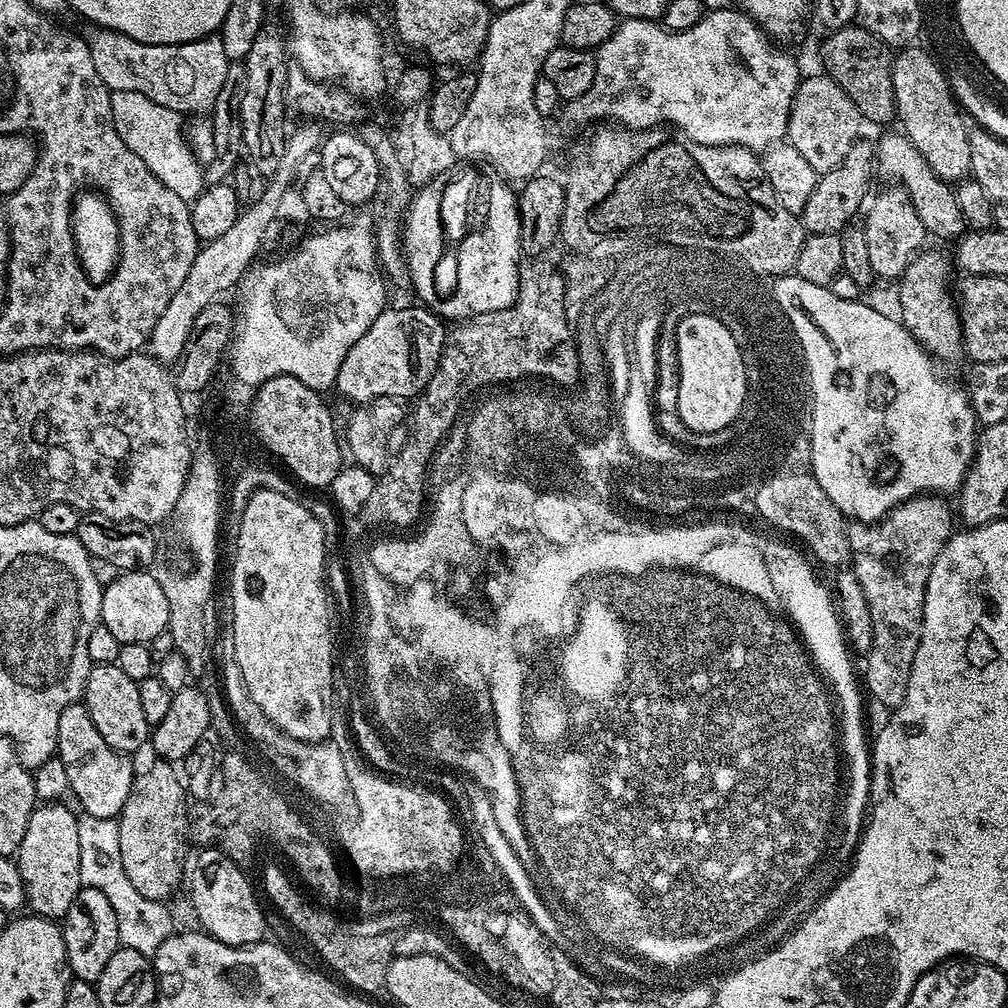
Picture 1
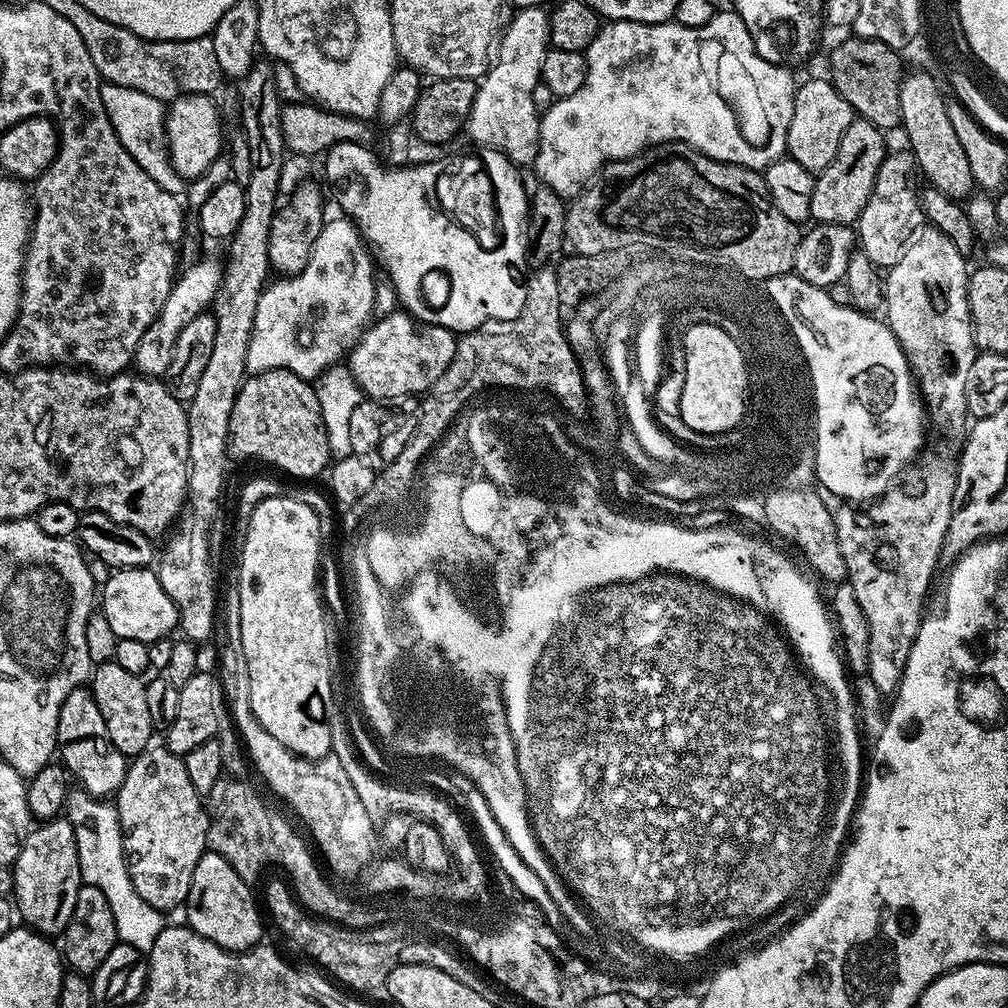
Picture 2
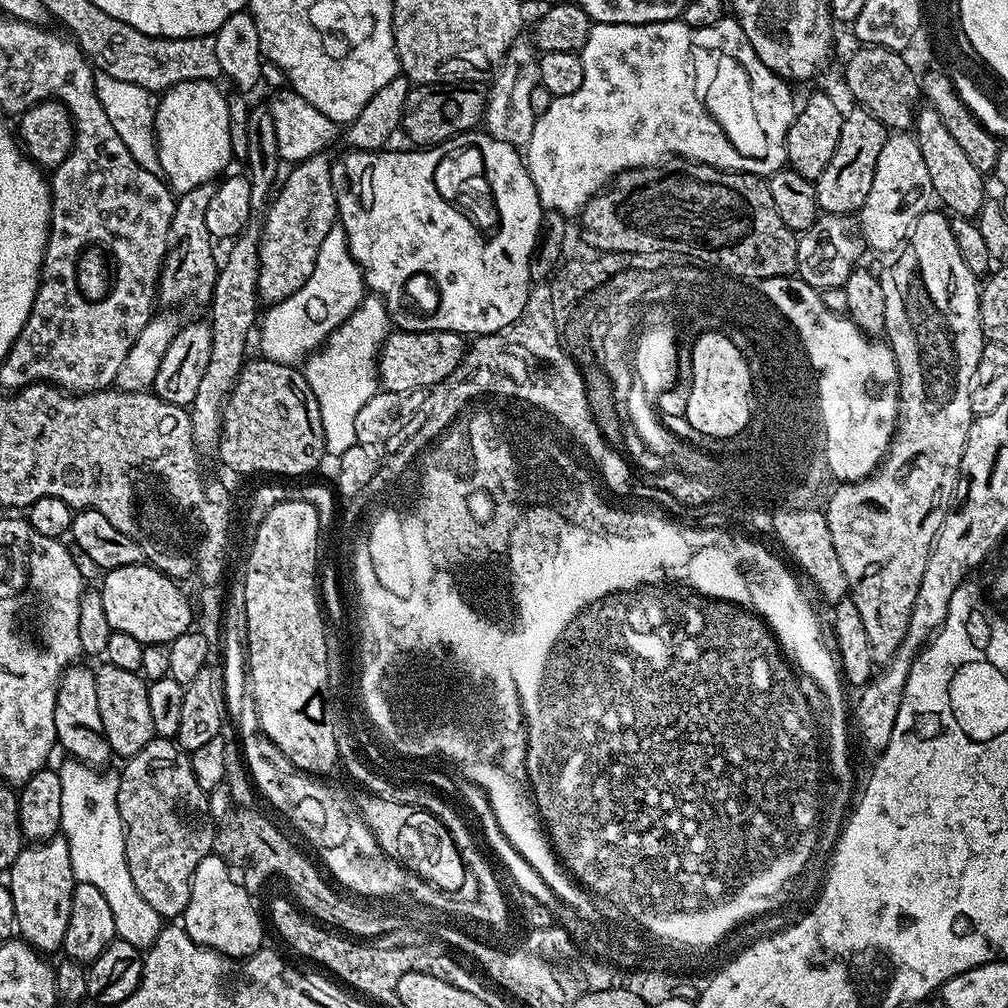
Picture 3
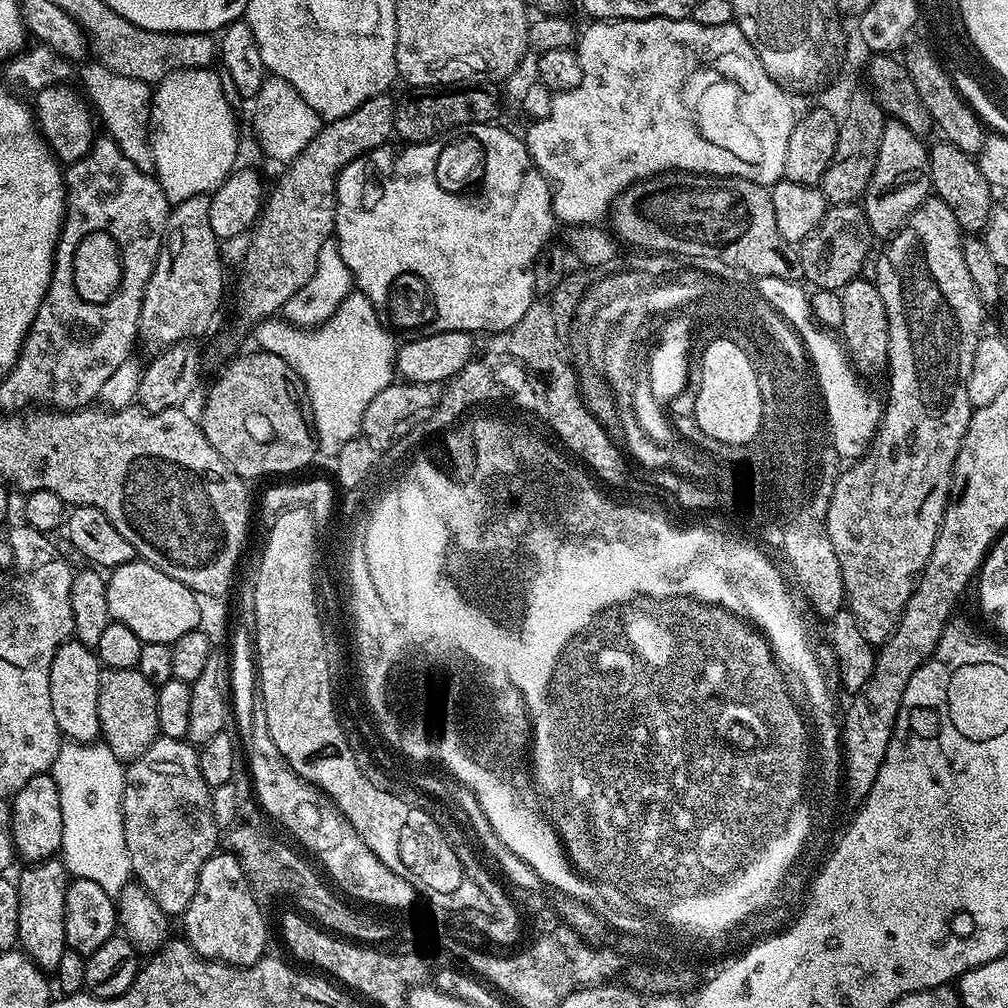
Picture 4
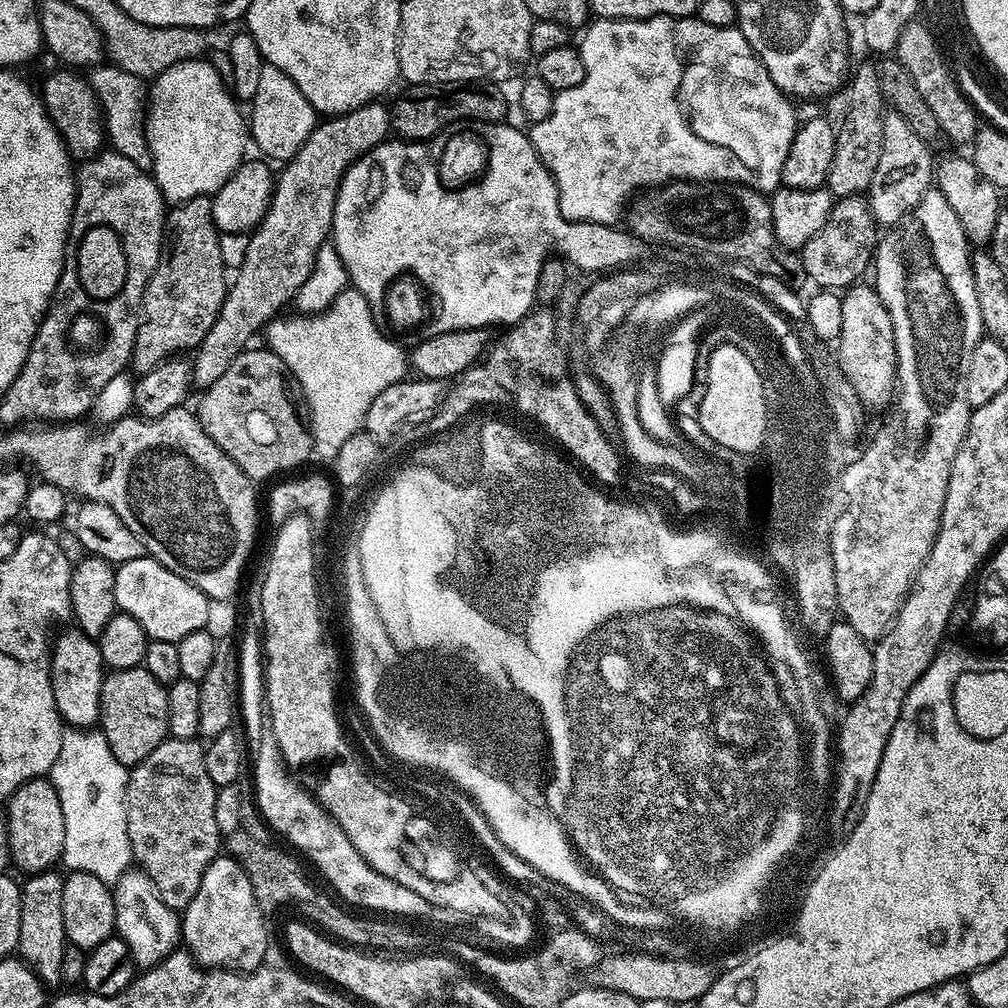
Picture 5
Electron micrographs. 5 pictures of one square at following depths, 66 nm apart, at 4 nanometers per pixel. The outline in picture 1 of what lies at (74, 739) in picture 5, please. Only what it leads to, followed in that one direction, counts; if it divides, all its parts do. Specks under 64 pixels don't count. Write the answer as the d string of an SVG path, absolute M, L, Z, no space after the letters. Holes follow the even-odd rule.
M87 814L81 815L78 819L78 846L80 847L80 882L85 888L102 890L106 894L110 906L114 906L114 918L118 918L118 934L123 947L130 950L138 950L138 954L149 958L156 955L158 946L166 942L166 938L174 931L172 916L168 913L168 904L159 900L142 898L138 890L134 890L134 885L130 883L130 878L126 878L126 870L122 870L122 854L120 853L120 839L118 838L118 823L115 819L94 818Z

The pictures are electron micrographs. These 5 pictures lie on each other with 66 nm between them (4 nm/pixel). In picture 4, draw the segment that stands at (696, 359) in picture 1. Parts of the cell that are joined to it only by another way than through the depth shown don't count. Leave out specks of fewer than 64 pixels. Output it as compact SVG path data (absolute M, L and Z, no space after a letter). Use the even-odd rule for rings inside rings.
M712 340L704 348L698 367L701 370L701 385L692 416L701 428L701 433L723 441L748 440L756 432L756 425L763 426L763 402L759 393L758 378L750 358L731 340Z

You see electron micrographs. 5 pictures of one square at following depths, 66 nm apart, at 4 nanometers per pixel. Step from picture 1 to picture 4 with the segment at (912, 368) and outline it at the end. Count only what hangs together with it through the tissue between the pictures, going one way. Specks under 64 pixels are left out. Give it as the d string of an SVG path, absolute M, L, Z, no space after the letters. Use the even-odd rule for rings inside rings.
M761 276L758 289L761 298L776 312L783 316L793 331L803 341L808 359L814 369L814 375L823 397L823 408L826 413L826 424L830 429L830 439L840 458L848 462L855 461L868 451L876 439L876 429L880 426L882 400L874 393L868 392L863 384L861 373L857 372L839 339L831 331L821 327L813 316L809 293L804 293L805 285L796 280L783 280L773 276ZM801 284L801 285L800 285ZM804 287L804 288L803 288Z

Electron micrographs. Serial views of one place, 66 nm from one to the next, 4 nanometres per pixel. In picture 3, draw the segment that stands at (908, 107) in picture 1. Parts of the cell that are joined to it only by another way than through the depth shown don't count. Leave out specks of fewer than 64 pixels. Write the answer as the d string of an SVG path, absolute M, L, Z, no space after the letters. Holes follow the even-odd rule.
M924 106L917 111L914 135L918 150L922 150L922 158L926 158L926 171L930 173L930 186L935 199L941 200L945 204L943 207L952 216L977 216L986 199L985 173L980 172L978 166L972 165L970 158L966 158L966 153L958 147L958 141L950 135L950 130L946 130L942 118L938 118L938 110Z

